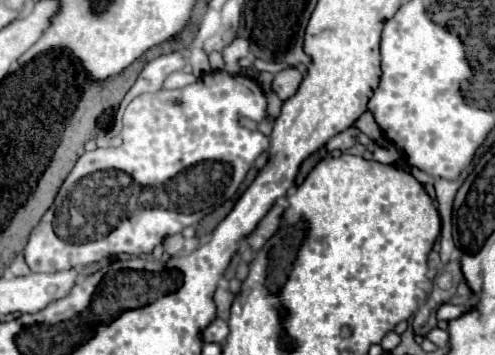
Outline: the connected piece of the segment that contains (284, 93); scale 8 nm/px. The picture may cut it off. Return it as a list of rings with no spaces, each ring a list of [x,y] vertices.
[[[285,68],[285,70],[275,74],[273,90],[281,100],[287,100],[297,92],[301,80],[303,80],[303,76],[301,76],[301,72],[297,68]]]

